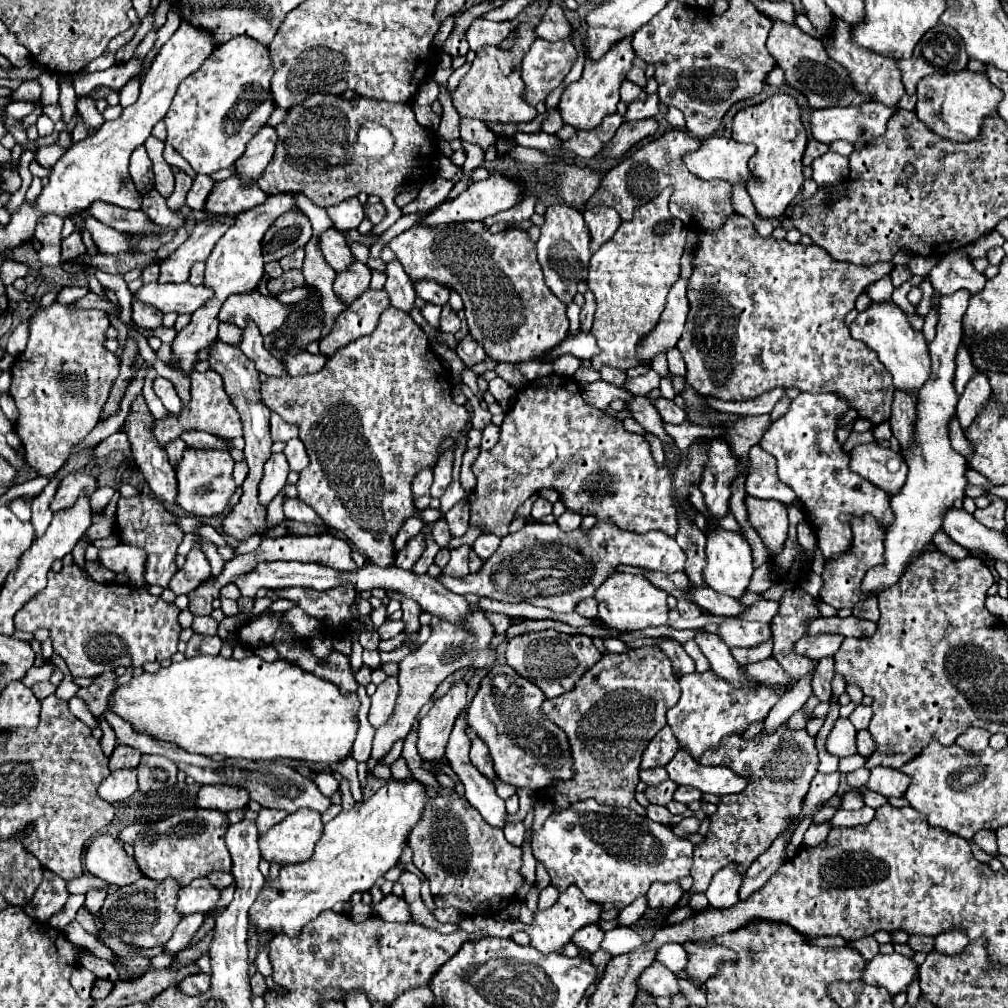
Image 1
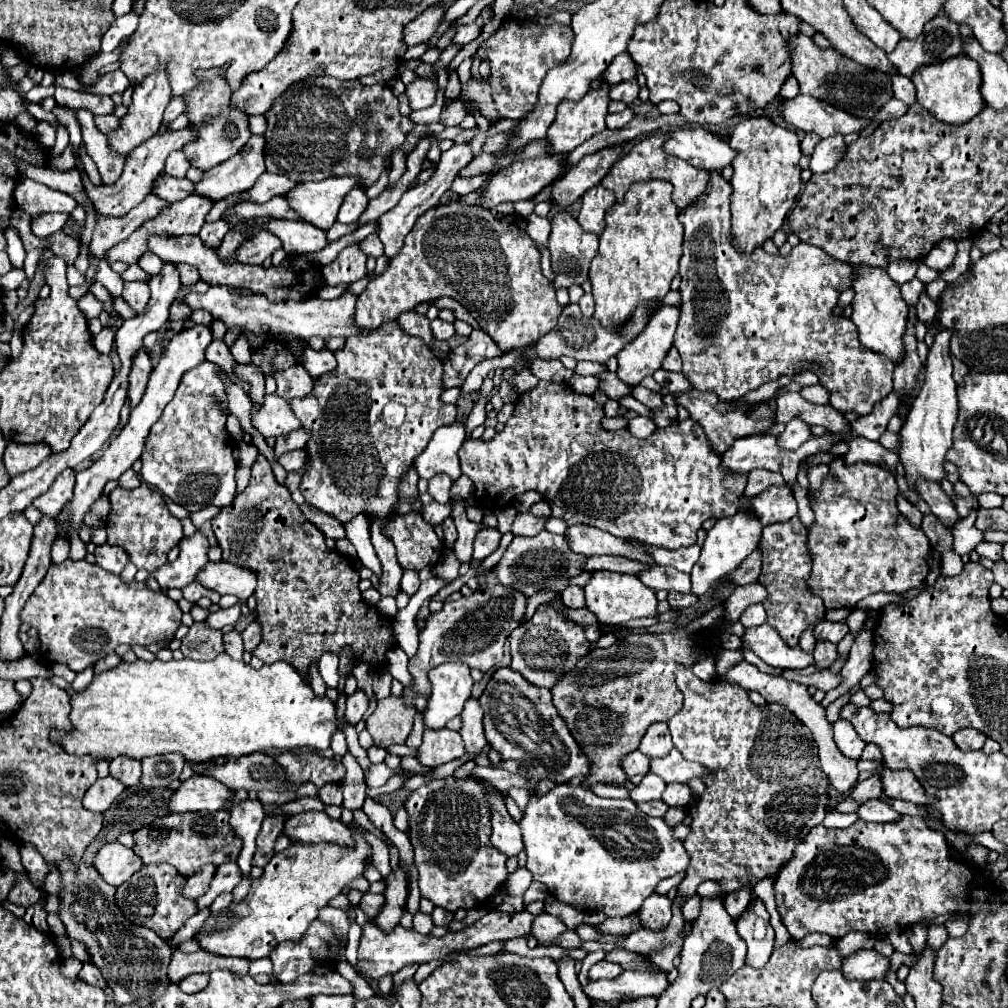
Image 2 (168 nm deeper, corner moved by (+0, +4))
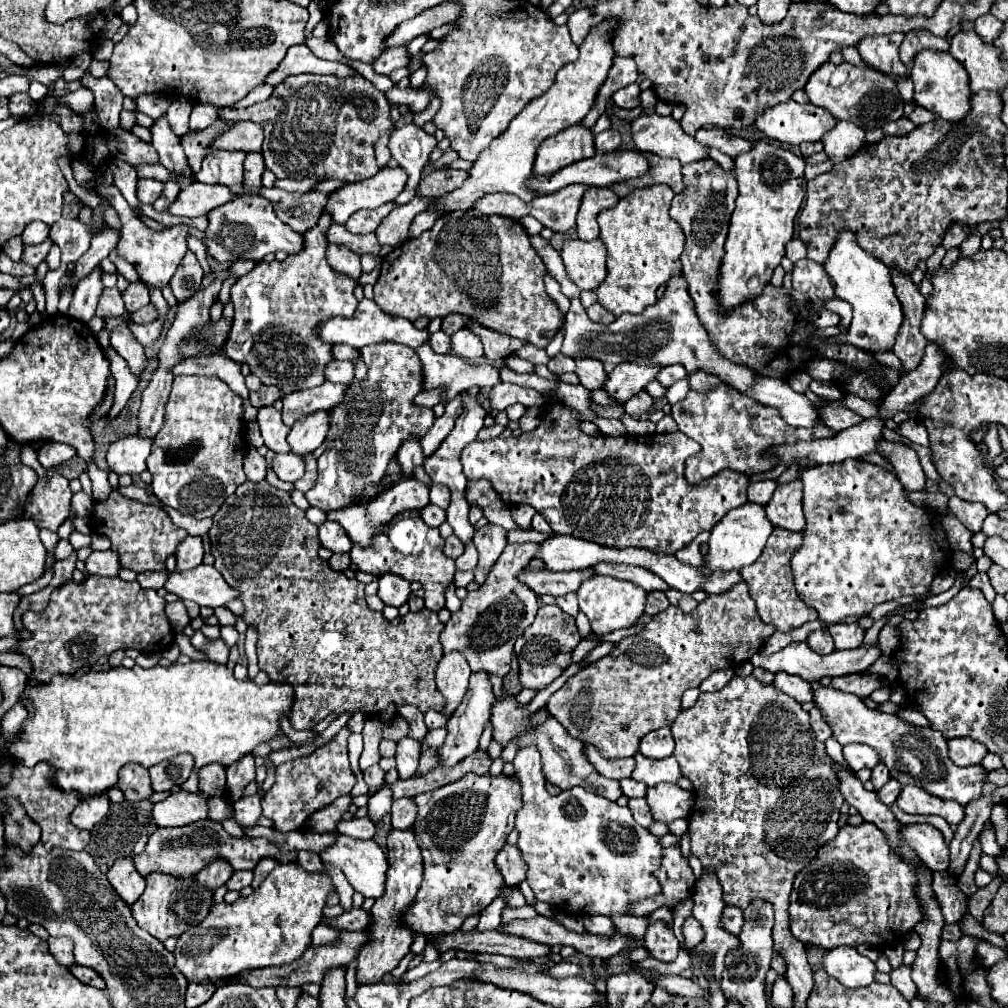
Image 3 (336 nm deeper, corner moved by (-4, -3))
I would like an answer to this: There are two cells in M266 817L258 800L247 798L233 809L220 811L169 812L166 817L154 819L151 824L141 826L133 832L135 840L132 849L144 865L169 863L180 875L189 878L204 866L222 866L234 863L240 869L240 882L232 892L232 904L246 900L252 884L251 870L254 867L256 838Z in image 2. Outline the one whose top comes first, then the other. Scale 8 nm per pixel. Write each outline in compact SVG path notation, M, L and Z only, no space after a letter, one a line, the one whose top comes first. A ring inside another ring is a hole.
M249 798L229 810L232 831L241 842L238 856L236 856L236 866L239 866L241 878L239 884L233 888L232 904L242 904L251 888L256 838L261 831L266 813L258 800Z
M229 807L214 812L206 810L185 813L169 812L166 817L154 819L151 824L137 828L133 832L133 839L135 840L135 847L132 849L135 850L136 855L141 858L144 865L169 863L185 878L195 875L204 866L222 866L225 863L236 862L236 856L238 856L241 846L240 839L236 838L232 831Z

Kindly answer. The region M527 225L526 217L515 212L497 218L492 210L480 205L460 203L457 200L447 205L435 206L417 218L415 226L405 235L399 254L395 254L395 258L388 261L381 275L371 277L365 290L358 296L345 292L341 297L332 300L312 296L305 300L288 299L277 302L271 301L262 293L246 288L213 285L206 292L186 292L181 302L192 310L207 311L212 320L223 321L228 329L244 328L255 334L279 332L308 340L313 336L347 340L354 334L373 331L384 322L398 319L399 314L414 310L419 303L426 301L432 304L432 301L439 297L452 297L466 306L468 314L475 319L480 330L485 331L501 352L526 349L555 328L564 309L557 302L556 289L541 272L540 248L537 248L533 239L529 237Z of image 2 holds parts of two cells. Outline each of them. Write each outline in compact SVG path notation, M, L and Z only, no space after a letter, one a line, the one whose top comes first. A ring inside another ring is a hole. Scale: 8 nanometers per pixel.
M459 200L426 211L405 235L399 254L357 296L355 326L373 331L419 303L452 297L466 306L501 352L529 348L555 328L564 308L541 272L540 248L529 237L527 225L526 217L515 212L497 218L492 210Z
M213 285L206 292L186 292L181 302L192 310L207 311L212 320L218 319L228 327L244 328L263 334L268 332L296 335L302 339L310 339L319 336L323 339L330 337L344 338L354 334L366 333L366 330L358 329L354 323L354 310L357 295L345 292L339 298L332 300L318 299L312 296L305 300L271 301L262 293L256 293L246 288L228 287L227 285Z

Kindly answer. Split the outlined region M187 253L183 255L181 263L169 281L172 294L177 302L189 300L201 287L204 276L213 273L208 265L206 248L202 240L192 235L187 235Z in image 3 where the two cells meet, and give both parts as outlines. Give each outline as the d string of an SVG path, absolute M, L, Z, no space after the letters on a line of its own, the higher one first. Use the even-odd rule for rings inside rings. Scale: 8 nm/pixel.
M187 235L186 237L186 244L188 246L188 250L192 251L193 254L195 254L197 261L201 264L201 268L203 268L204 276L210 275L213 273L211 271L210 265L208 265L207 255L206 255L206 248L203 245L202 240L197 239L197 237L194 237L192 235Z
M187 249L187 253L183 255L177 271L169 281L168 287L177 298L178 303L192 298L201 287L202 280L204 280L203 268L201 268L201 264L195 256L192 251Z

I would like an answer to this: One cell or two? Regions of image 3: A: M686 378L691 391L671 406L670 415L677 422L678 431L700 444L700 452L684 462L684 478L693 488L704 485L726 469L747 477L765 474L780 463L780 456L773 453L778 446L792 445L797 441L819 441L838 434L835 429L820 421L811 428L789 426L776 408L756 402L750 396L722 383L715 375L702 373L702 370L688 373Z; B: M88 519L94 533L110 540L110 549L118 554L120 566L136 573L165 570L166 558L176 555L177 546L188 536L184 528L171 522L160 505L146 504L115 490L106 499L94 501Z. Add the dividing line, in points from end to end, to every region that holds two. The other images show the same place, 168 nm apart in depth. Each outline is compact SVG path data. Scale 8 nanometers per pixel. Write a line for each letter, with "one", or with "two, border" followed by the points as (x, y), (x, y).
A: two, border (721, 383), (713, 388), (691, 391)
B: one

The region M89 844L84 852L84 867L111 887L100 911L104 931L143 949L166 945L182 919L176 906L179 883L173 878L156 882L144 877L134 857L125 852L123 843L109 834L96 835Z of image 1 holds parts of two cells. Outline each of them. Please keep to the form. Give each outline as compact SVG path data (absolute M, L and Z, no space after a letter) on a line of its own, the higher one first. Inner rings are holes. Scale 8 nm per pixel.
M100 834L89 844L84 852L84 867L110 887L132 885L143 877L136 860L125 852L120 840Z
M144 876L132 885L111 887L100 911L104 931L143 949L166 945L182 919L176 906L179 890L181 886L173 878L156 882Z

